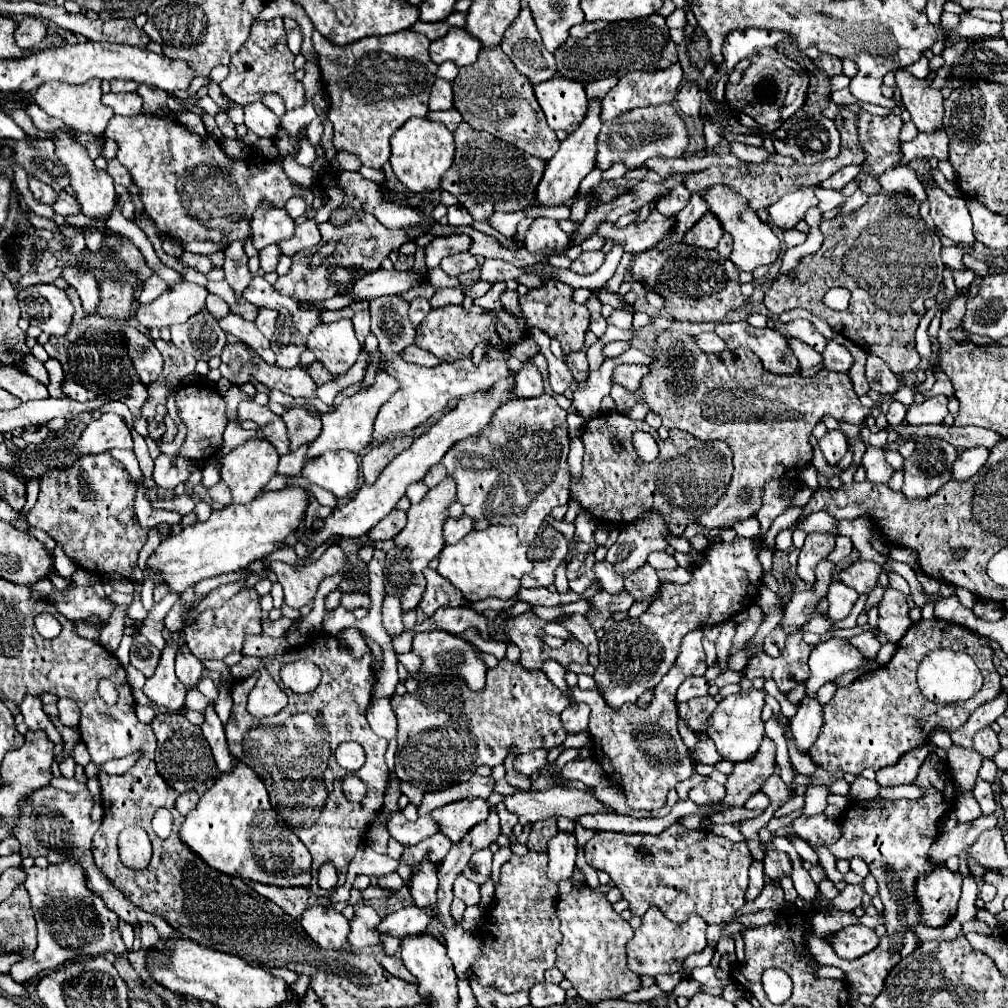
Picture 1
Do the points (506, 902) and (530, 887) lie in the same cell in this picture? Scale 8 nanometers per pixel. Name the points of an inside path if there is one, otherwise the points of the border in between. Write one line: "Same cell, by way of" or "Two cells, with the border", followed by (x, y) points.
Same cell, by way of (516, 890)

